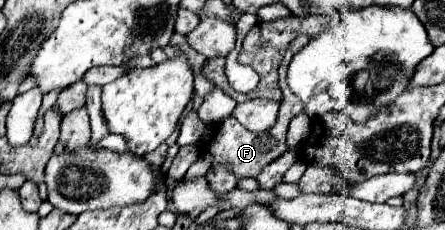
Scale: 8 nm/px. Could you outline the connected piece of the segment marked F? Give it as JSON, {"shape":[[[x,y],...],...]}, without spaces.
{"shape":[[[300,35],[298,39],[294,39],[278,67],[278,75],[280,75],[280,89],[282,89],[282,101],[280,101],[280,111],[278,111],[278,117],[276,117],[276,123],[268,129],[268,131],[262,131],[262,133],[252,133],[248,131],[246,127],[242,127],[234,117],[228,117],[222,121],[222,125],[216,125],[214,127],[214,133],[206,147],[206,151],[210,151],[214,155],[214,165],[220,165],[220,163],[226,163],[236,179],[244,179],[244,177],[256,177],[270,161],[274,161],[276,157],[280,157],[284,151],[286,151],[286,129],[288,129],[288,123],[292,117],[296,117],[298,113],[302,113],[302,101],[288,89],[286,85],[286,69],[288,69],[288,63],[292,61],[292,57],[310,41],[310,37],[306,35]]]}

